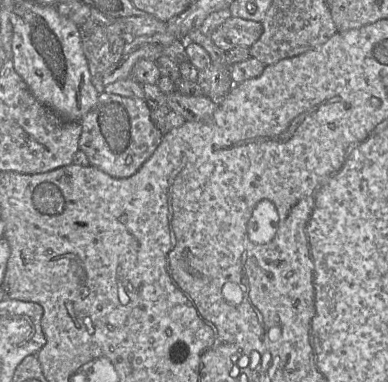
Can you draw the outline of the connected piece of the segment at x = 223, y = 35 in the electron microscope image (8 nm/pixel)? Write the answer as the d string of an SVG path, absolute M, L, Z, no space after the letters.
M230 17L211 34L210 38L218 48L227 52L238 46L250 48L262 32L261 22Z

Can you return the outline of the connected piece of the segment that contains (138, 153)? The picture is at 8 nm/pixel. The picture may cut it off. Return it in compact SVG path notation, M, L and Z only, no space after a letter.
M103 91L96 106L80 121L82 133L79 149L86 154L91 166L114 178L128 178L134 175L152 156L164 136L152 123L150 112L151 109L144 99Z

